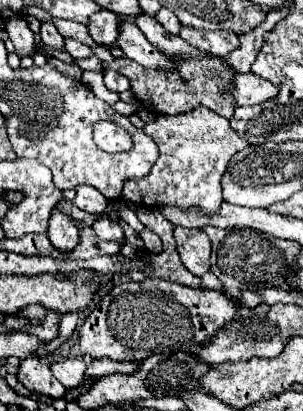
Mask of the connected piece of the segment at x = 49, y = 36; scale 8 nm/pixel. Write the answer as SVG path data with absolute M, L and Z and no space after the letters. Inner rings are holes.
M43 22L41 24L41 42L49 48L57 48L57 50L63 50L63 36L57 32L57 28L51 24L51 22Z

